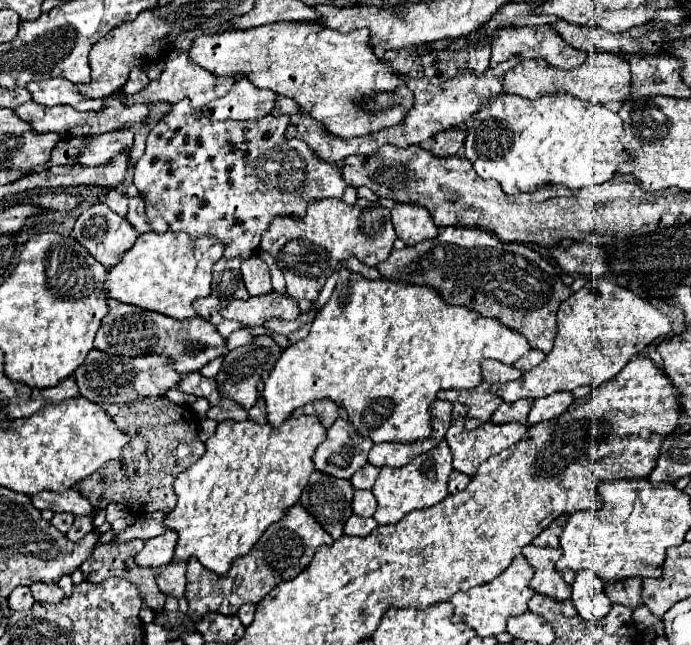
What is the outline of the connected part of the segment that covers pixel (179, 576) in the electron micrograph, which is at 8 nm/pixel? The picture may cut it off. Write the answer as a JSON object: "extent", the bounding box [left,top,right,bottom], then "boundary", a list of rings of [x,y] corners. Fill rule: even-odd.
{"extent":[158,561,186,597],"boundary":[[[170,561],[166,567],[160,569],[158,573],[158,587],[164,595],[172,595],[172,597],[182,597],[184,595],[184,587],[186,587],[186,565],[184,563],[174,563]]]}

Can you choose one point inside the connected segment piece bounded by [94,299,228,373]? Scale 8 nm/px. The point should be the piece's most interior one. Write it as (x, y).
(126, 330)

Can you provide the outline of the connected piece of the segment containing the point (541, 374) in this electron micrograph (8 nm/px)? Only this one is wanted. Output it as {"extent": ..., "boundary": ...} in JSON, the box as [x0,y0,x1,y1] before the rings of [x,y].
{"extent":[492,279,670,403],"boundary":[[[592,279],[580,291],[572,293],[558,309],[554,349],[544,357],[544,361],[516,381],[494,383],[492,391],[506,403],[512,403],[518,399],[548,397],[556,391],[572,391],[580,385],[598,387],[614,379],[634,355],[642,353],[656,337],[668,335],[670,329],[670,319],[630,289],[608,279]]]}

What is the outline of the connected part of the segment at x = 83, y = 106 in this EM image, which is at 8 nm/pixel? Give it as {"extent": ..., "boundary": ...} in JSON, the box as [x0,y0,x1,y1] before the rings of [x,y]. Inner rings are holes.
{"extent":[26,77,102,111],"boundary":[[[52,77],[46,81],[30,81],[26,89],[32,93],[32,99],[40,105],[72,105],[76,111],[98,111],[102,107],[102,99],[86,99],[80,97],[70,81],[62,77]]]}

